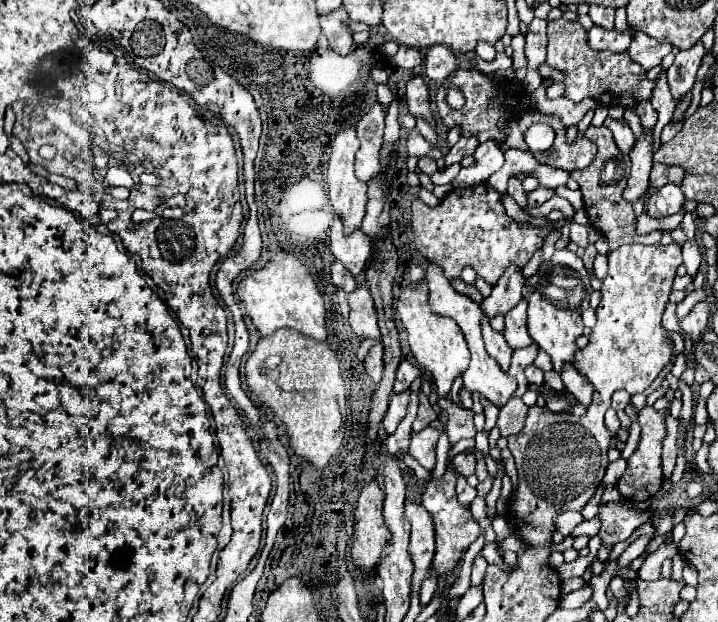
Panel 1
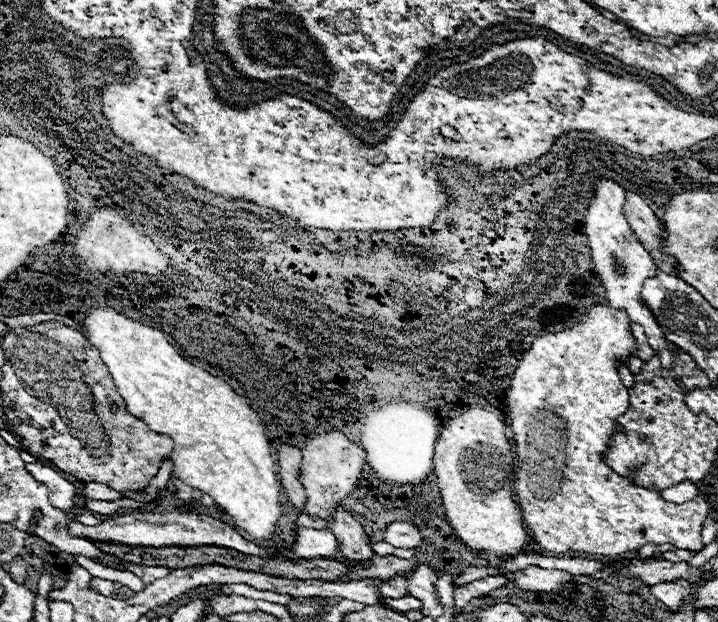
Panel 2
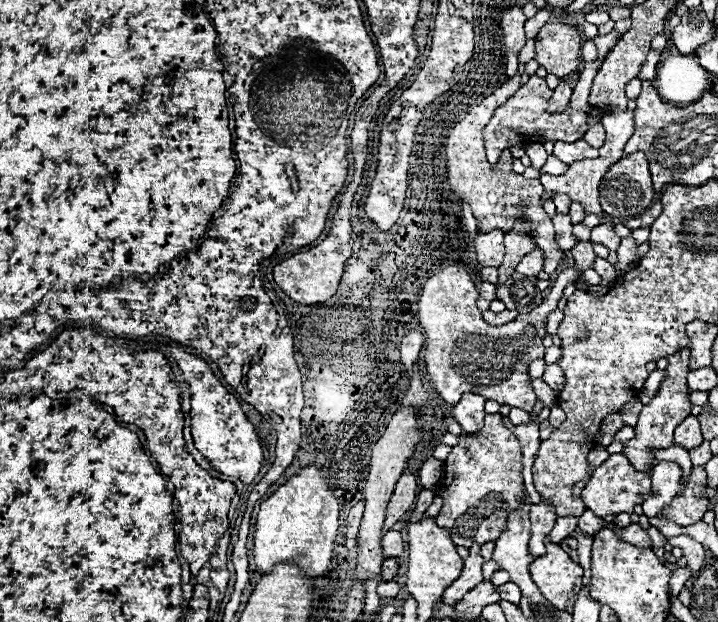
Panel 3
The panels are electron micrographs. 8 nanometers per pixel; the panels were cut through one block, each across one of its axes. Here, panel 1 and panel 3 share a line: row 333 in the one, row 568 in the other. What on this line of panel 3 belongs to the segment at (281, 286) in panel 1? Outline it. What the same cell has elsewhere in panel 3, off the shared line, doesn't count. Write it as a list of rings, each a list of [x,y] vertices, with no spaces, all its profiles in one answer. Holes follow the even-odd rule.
[[[314,464],[292,476],[260,506],[252,540],[252,556],[260,572],[270,574],[276,564],[288,562],[296,564],[308,578],[322,576],[332,560],[338,514],[340,502]]]

